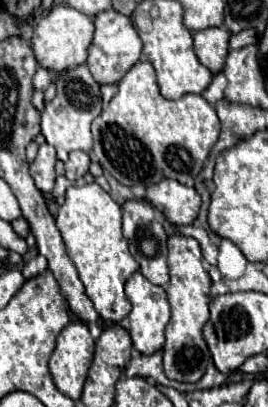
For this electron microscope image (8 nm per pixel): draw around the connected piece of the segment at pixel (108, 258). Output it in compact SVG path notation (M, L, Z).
M97 183L69 187L65 203L55 217L57 229L67 247L67 255L77 267L85 295L91 299L95 311L107 323L119 323L131 311L131 303L123 291L127 279L139 269L139 263L129 253L127 241L121 233L121 207Z

